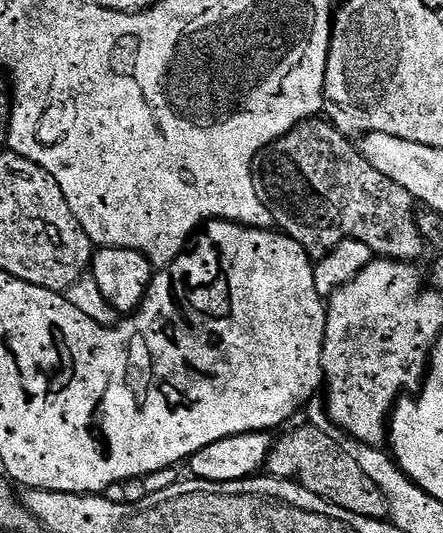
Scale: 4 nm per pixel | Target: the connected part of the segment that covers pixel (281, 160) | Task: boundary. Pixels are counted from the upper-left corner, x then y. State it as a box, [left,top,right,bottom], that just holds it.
[252,119,426,262]

